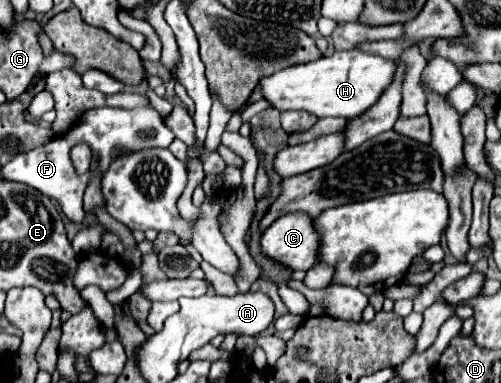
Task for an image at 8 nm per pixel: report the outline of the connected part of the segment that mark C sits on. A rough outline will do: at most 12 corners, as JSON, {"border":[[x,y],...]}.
{"border":[[288,213],[262,235],[262,251],[292,271],[316,265],[312,217]]}

